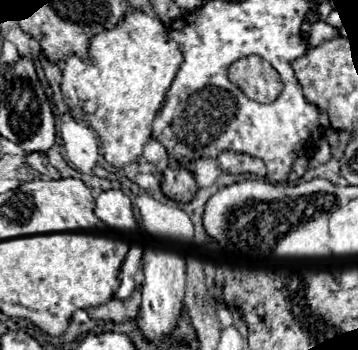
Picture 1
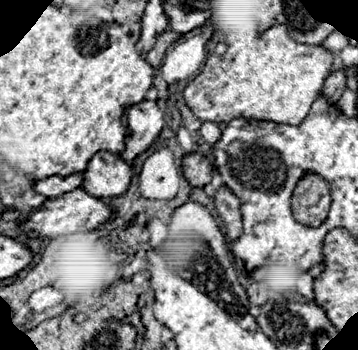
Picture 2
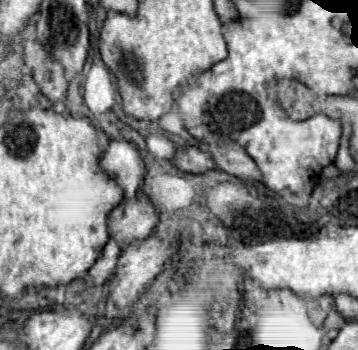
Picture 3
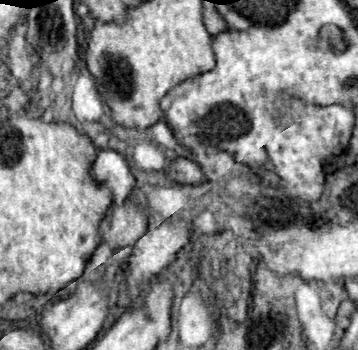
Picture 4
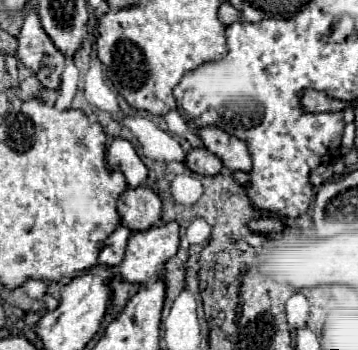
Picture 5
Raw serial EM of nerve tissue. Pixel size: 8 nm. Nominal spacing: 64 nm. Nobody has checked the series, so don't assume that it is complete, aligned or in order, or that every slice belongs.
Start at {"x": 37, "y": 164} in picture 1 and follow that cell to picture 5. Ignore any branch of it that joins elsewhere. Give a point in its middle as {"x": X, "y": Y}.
{"x": 45, "y": 62}

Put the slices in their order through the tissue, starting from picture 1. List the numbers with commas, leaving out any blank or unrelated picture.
1, 2, 3, 4, 5

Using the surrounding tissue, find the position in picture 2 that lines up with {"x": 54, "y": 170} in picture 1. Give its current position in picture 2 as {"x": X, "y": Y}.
{"x": 148, "y": 50}

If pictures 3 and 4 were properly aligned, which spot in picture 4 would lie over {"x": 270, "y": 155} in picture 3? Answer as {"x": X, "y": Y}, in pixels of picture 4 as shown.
{"x": 282, "y": 144}

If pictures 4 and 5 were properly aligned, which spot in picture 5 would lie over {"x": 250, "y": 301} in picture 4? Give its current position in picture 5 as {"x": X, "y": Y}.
{"x": 238, "y": 312}

